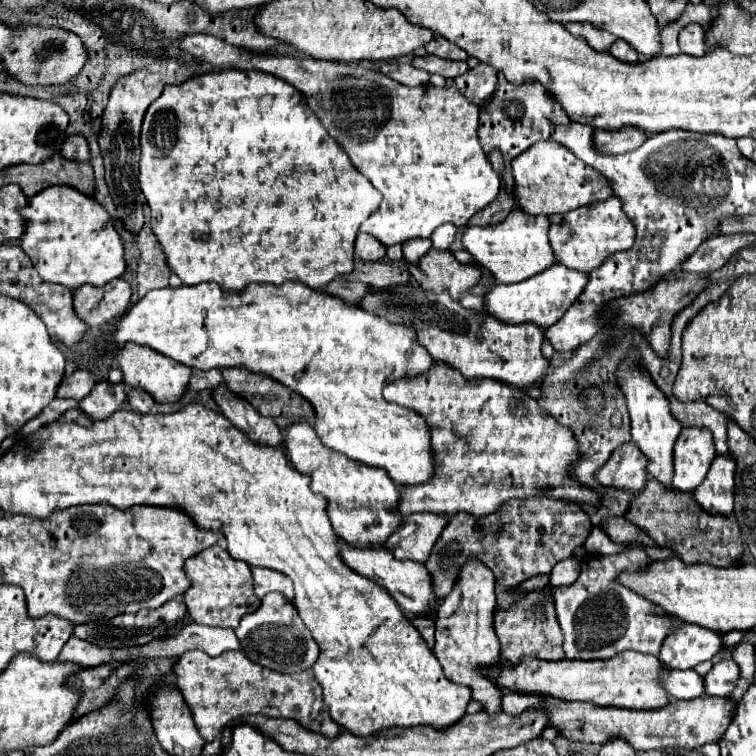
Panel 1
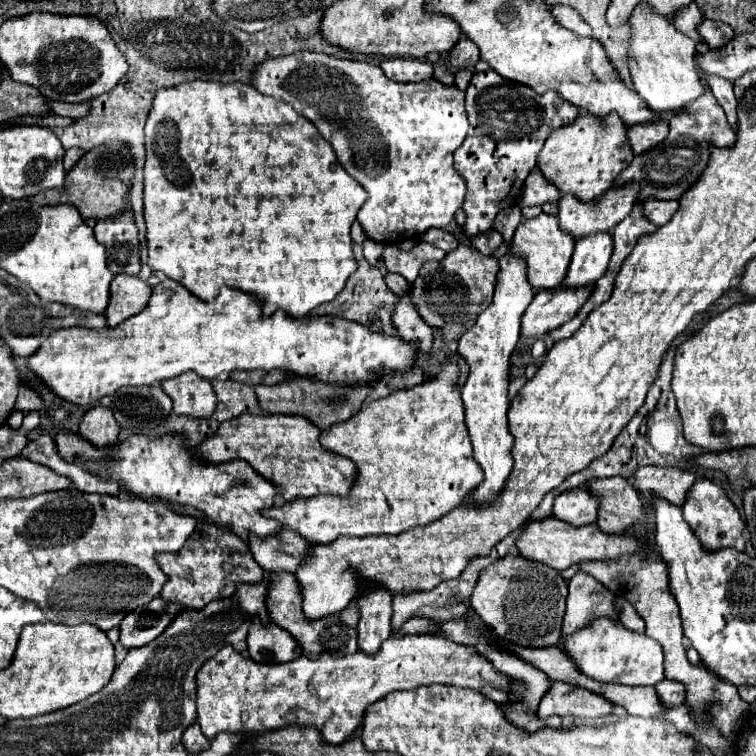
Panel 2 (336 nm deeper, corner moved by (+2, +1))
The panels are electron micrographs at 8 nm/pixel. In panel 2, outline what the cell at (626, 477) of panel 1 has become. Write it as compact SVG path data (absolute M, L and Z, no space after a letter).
M585 488L561 492L553 504L553 516L573 526L593 524L597 520L597 512L599 498Z

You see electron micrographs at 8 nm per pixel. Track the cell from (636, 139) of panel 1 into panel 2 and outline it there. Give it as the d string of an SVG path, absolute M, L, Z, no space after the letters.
M655 120L653 124L639 124L637 128L627 130L629 146L631 146L633 154L641 154L641 152L657 146L661 140L665 140L667 132L669 132L667 120Z

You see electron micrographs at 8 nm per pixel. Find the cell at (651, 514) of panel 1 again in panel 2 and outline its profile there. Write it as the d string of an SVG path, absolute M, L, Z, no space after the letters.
M623 476L593 480L587 488L601 500L597 526L605 534L625 534L637 522L645 522L643 500Z

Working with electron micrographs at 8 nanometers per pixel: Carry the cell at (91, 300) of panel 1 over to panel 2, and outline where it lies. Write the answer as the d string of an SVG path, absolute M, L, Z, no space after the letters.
M117 274L111 282L109 304L103 312L107 318L107 326L117 326L123 320L141 312L151 298L151 286L137 276Z

